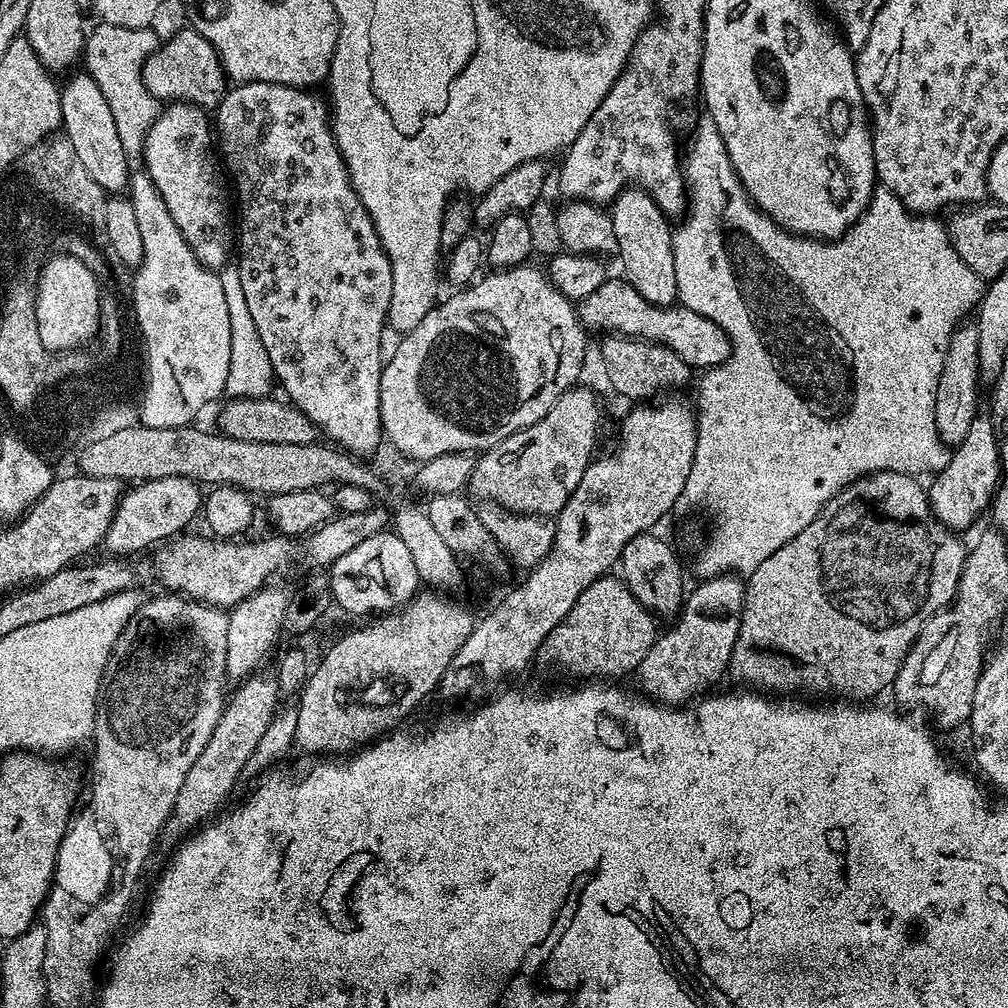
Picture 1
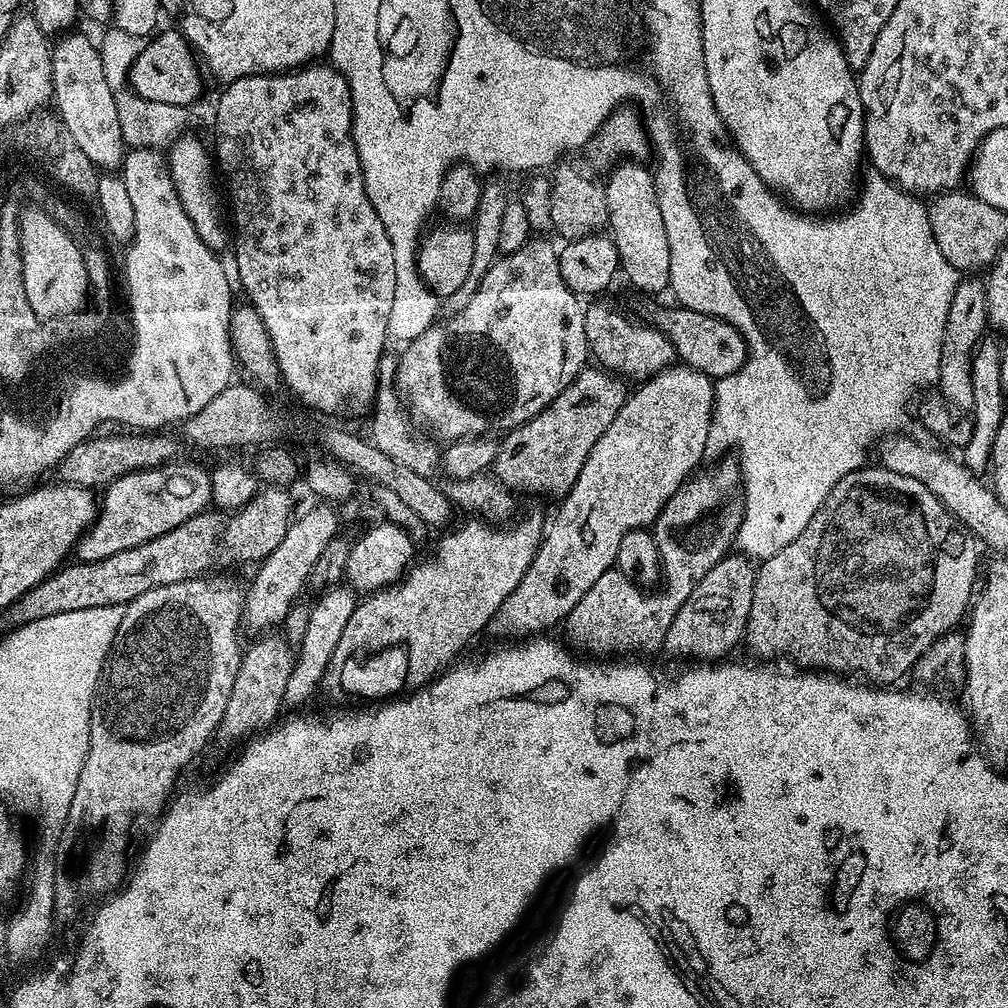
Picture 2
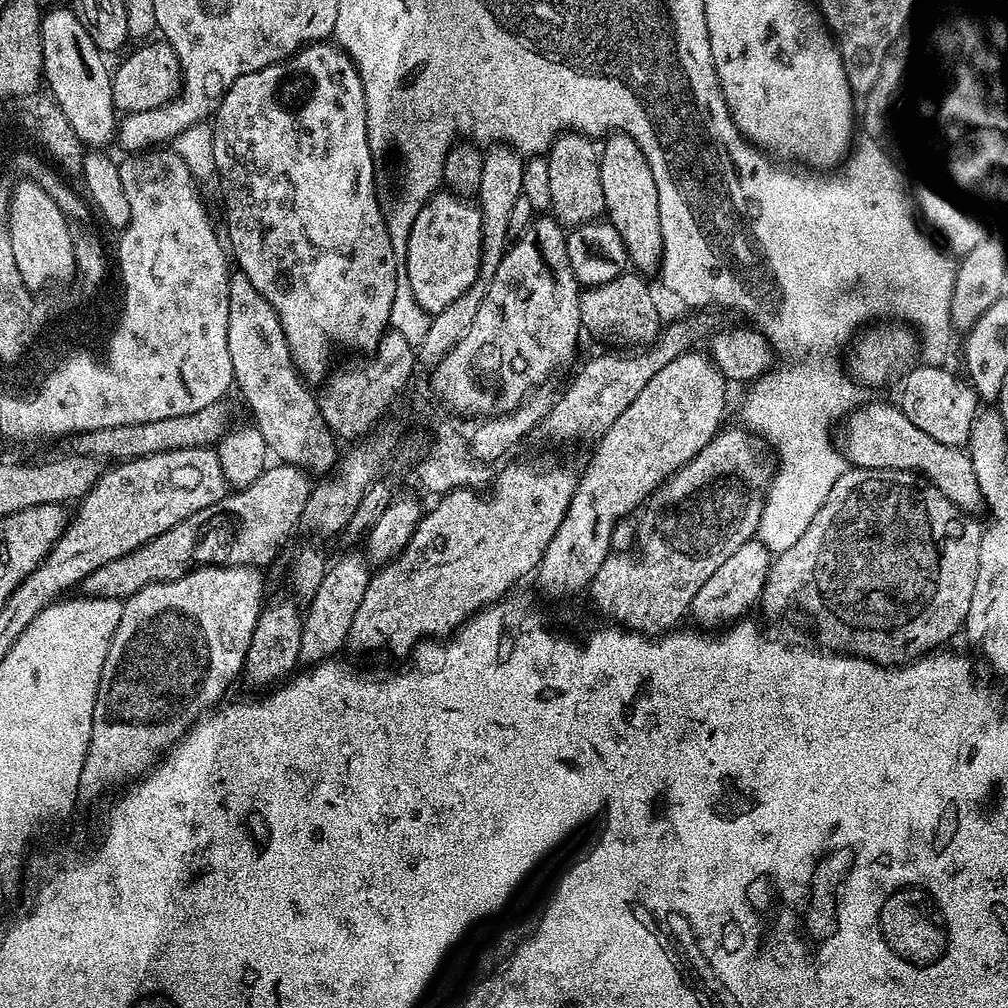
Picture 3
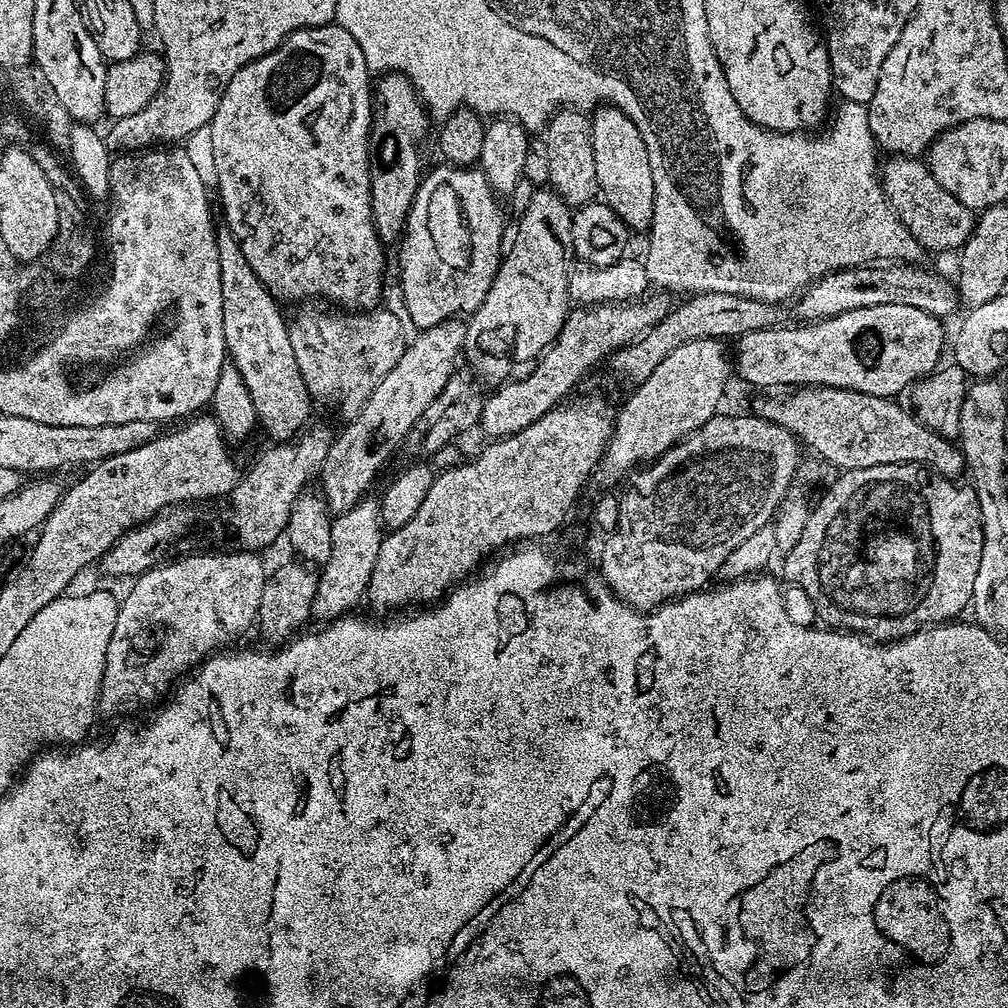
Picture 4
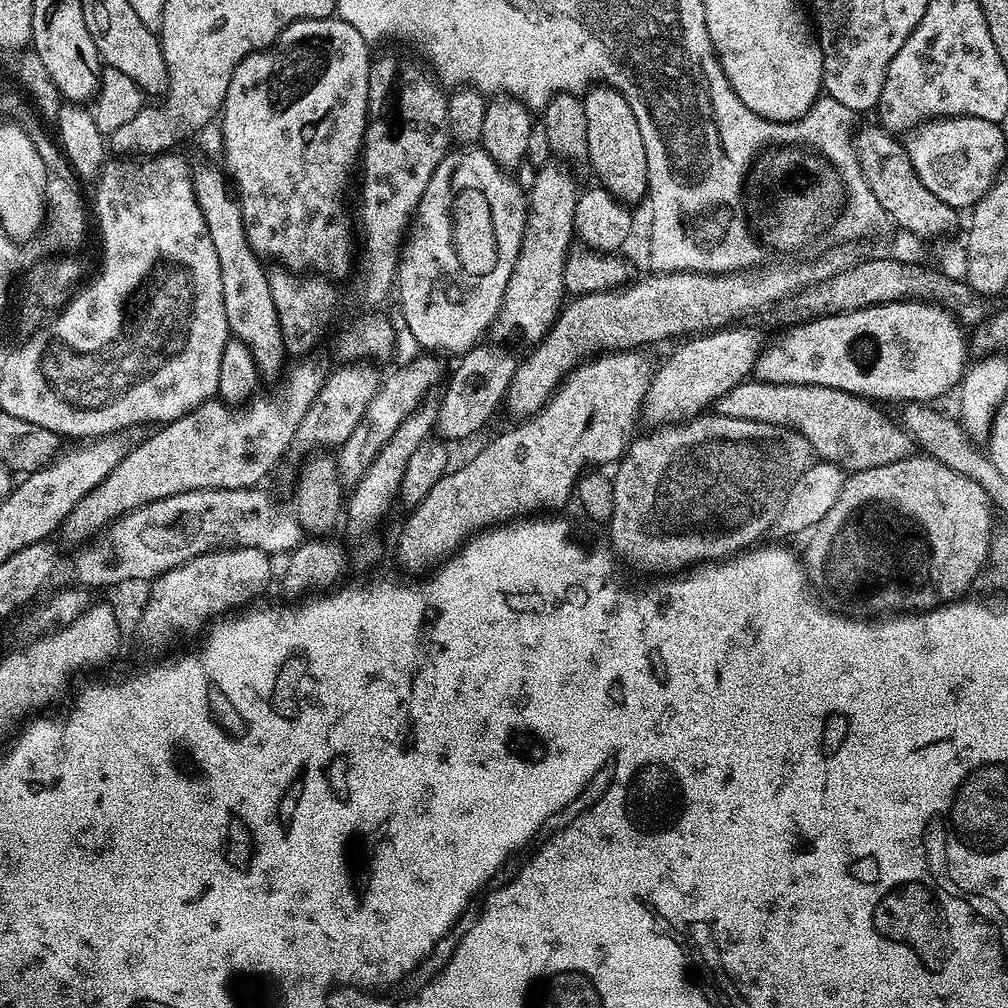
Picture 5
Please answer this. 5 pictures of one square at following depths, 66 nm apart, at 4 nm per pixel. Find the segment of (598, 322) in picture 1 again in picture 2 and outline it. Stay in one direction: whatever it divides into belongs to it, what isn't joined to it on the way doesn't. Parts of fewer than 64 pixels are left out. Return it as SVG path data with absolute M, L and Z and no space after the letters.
M644 298L640 304L640 312L645 321L658 329L674 346L677 357L687 367L698 370L702 374L719 378L734 374L744 365L748 357L748 343L742 338L742 334L730 322L726 322L717 316L702 314L698 310L690 310L679 306L672 308L659 308L655 299Z

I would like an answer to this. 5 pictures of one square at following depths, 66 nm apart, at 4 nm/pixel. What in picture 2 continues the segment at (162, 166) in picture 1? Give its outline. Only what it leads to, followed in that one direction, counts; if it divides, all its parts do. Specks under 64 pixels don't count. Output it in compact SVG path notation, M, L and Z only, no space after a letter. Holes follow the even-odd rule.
M191 134L181 135L171 141L166 152L168 172L172 175L172 181L176 187L178 198L182 202L182 210L194 222L194 230L198 230L198 238L206 242L206 246L213 250L229 247L230 232L226 227L226 208L220 205L220 196L216 193L216 180L214 175L214 160L203 146ZM209 156L209 157L208 157ZM212 172L213 176L212 177ZM216 179L216 180L215 180ZM224 224L225 228L224 229ZM228 231L228 232L227 232Z

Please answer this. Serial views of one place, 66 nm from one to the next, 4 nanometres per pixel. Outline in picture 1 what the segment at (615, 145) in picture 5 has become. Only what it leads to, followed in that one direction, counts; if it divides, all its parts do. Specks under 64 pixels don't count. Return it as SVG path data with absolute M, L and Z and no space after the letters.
M635 186L623 188L618 193L610 205L610 215L614 222L615 255L620 256L620 264L624 267L623 279L634 286L646 302L663 308L673 307L678 300L678 278L674 278L674 228L669 217L664 215L650 193Z

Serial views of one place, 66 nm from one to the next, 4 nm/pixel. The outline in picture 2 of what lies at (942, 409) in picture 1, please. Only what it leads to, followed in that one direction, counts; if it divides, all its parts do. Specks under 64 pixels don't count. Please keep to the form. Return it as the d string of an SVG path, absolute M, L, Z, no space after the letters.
M980 278L978 280L961 279L956 285L954 298L950 302L950 314L946 314L946 330L942 334L942 358L938 381L939 395L953 409L968 410L974 402L972 359L985 335L984 328L988 327L988 299L984 293L984 280Z

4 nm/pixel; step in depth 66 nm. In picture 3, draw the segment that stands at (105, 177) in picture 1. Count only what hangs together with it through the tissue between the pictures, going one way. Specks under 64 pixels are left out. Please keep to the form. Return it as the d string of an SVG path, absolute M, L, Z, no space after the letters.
M71 7L52 8L43 13L40 21L40 37L42 38L42 58L44 59L43 83L47 91L61 107L62 113L66 114L66 119L70 126L74 128L74 134L85 146L108 146L104 144L113 143L118 132L118 113L114 106L112 97L112 72L104 65L105 53L90 38L86 26L76 17L76 13Z

